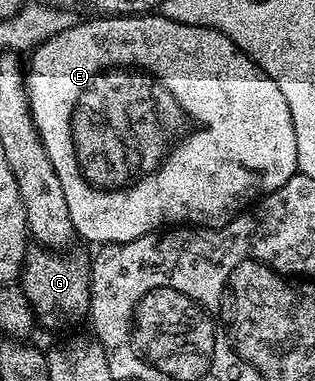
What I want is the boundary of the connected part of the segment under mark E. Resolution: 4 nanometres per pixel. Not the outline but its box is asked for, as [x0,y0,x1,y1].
[25,16,299,244]

